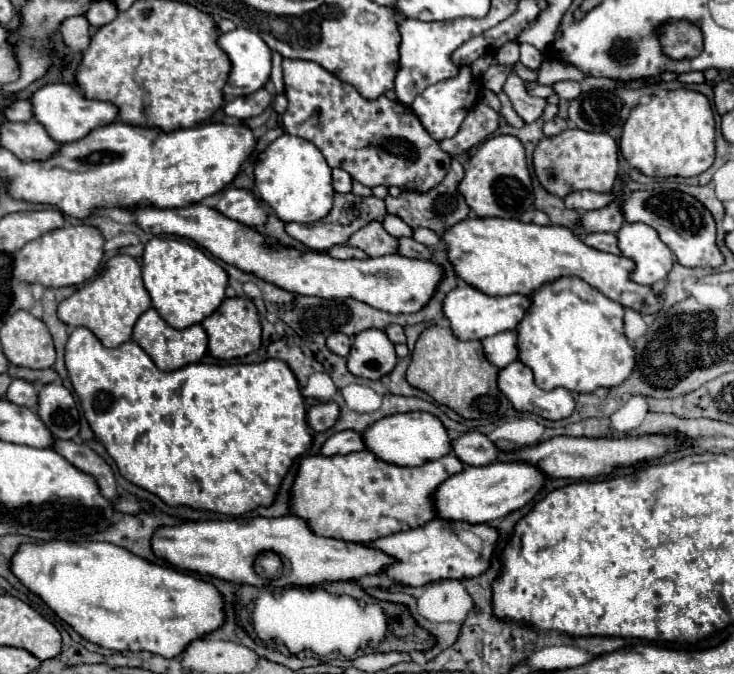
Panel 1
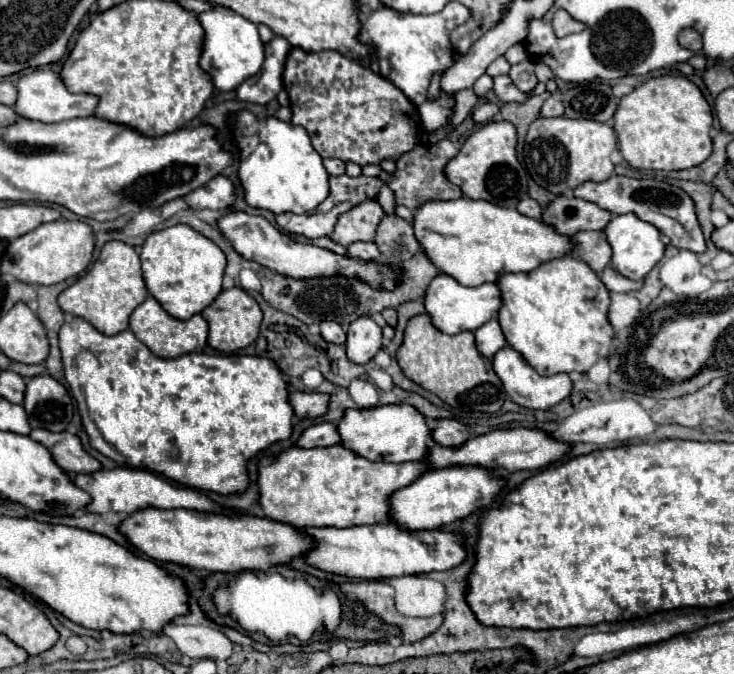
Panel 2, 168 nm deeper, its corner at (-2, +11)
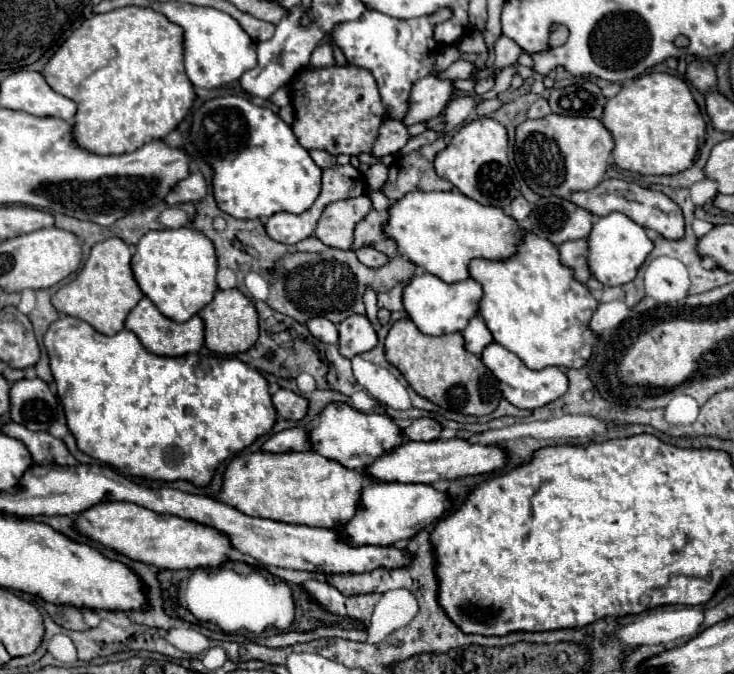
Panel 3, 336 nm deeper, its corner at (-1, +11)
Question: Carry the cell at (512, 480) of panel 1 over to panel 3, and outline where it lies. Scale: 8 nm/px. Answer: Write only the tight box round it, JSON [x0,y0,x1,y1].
[339,482,453,546]

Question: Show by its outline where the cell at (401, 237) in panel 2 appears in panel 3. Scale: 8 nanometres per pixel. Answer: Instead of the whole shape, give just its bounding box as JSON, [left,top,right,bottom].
[351,210,397,258]

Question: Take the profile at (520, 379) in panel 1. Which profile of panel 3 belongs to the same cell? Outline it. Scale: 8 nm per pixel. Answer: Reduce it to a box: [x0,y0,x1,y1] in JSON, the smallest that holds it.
[481,342,567,410]

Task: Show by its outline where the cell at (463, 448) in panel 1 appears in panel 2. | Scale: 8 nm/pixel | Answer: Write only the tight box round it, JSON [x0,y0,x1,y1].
[430,418,466,446]

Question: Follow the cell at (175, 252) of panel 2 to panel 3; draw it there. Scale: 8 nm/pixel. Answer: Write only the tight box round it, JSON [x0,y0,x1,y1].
[131,228,217,322]

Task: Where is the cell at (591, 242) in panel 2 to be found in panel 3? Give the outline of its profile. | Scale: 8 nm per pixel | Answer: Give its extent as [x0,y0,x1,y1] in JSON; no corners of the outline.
[559,238,591,284]

